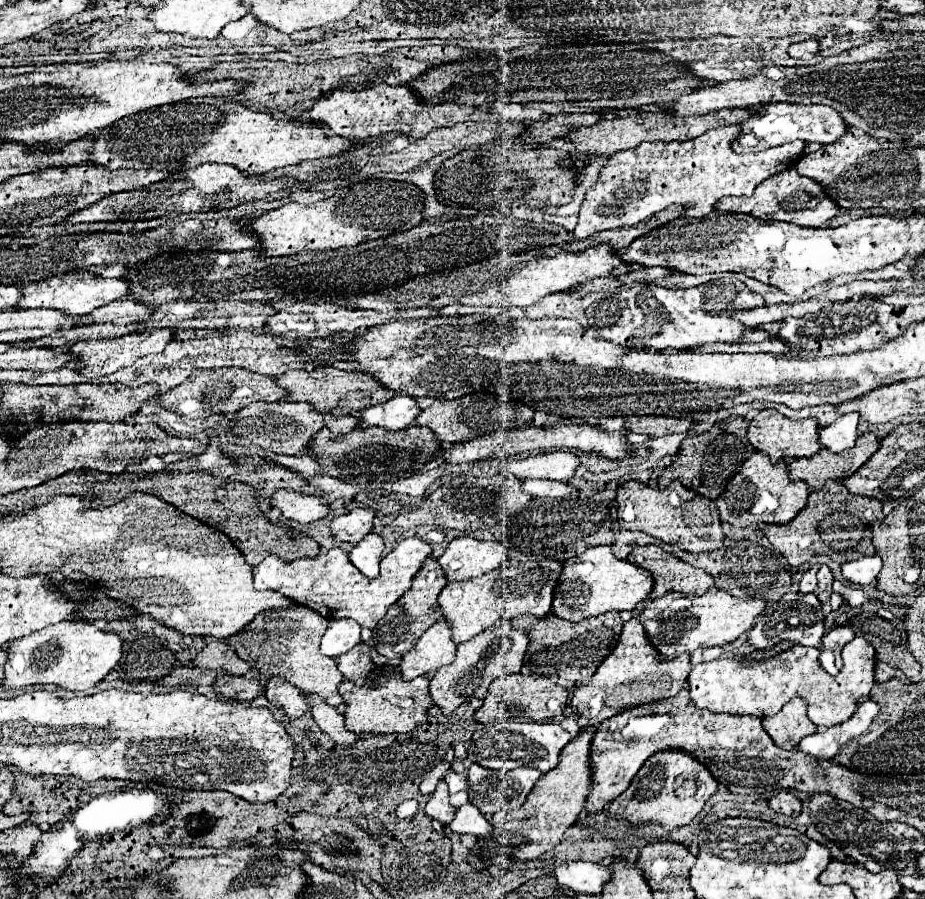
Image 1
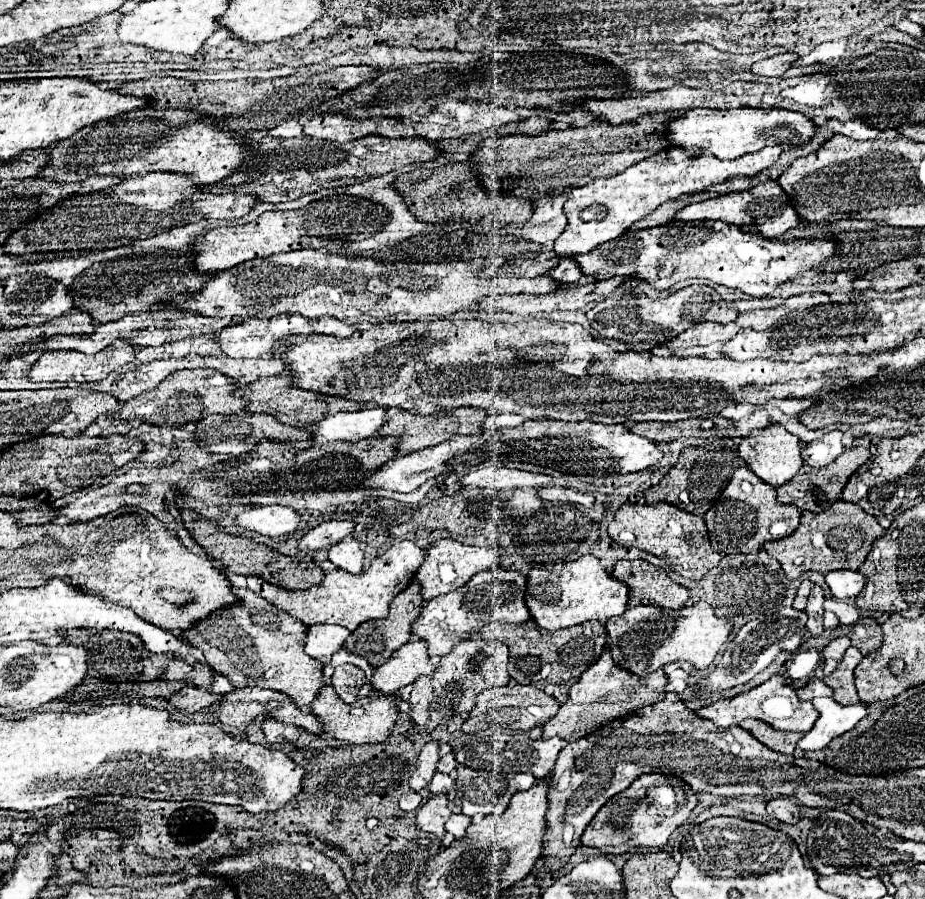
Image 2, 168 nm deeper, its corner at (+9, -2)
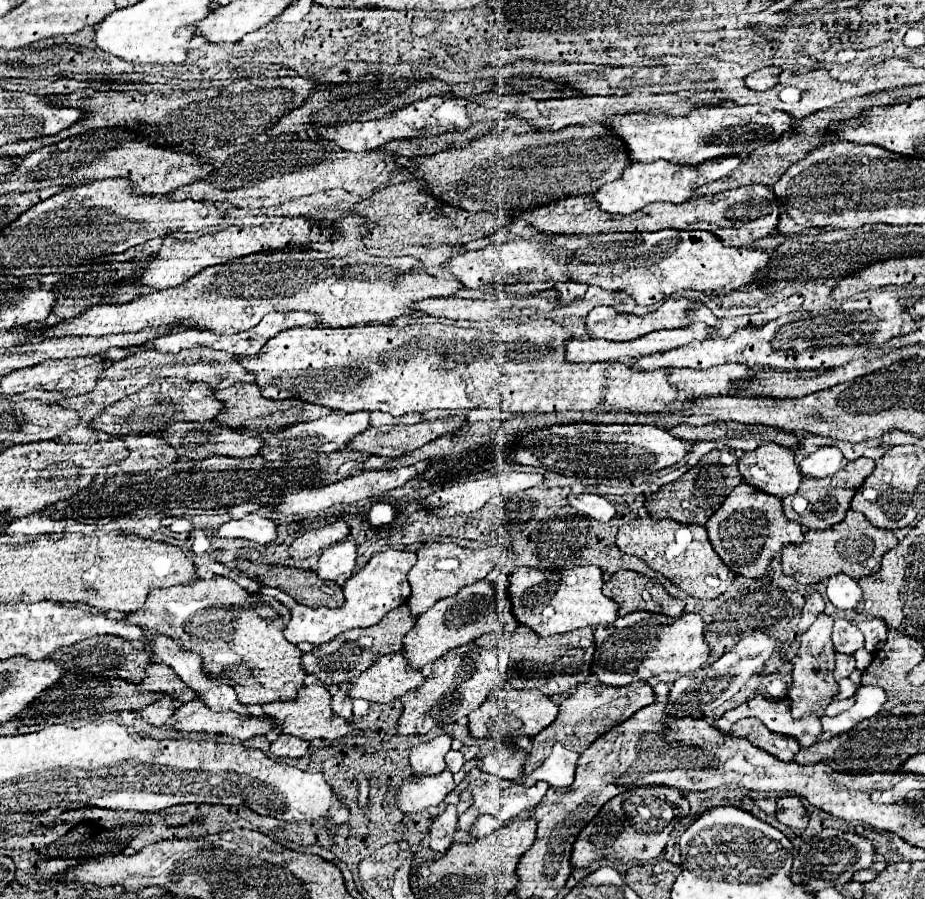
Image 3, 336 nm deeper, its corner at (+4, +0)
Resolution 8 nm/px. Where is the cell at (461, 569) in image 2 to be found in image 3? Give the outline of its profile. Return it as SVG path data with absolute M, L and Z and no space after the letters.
M432 543L428 547L418 549L418 561L408 573L408 583L412 587L412 595L408 599L408 605L412 609L412 615L418 617L424 611L428 611L436 601L456 595L464 585L472 585L480 579L486 579L486 575L494 569L498 561L498 549L486 547L486 549L464 549L456 543Z

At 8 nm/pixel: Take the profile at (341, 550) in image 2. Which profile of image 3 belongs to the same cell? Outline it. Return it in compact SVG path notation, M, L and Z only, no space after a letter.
M342 541L324 549L316 565L316 573L320 575L320 579L336 581L338 575L352 575L358 559L356 549L358 545L352 541Z

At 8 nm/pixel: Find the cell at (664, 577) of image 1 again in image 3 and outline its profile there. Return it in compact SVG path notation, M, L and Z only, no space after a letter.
M630 569L614 573L602 587L606 595L612 595L620 605L620 615L632 611L654 611L670 617L680 617L684 611L684 601L666 593L662 583L654 577L640 575Z

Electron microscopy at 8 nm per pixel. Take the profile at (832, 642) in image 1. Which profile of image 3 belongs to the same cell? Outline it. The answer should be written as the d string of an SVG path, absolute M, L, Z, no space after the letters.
M836 653L836 667L834 667L834 677L836 679L844 679L848 677L856 667L856 661L852 655L848 653Z

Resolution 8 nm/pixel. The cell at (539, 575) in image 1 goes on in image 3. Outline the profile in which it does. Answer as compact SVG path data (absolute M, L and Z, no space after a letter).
M488 579L476 581L474 585L462 587L454 597L440 599L434 607L430 607L416 619L416 625L404 637L404 655L408 657L410 667L422 669L426 663L434 663L450 649L466 645L484 633L504 631L508 617L512 617L508 593L496 593L496 583Z

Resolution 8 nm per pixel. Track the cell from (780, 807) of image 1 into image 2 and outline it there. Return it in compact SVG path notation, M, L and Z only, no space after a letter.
M779 797L767 803L767 813L775 819L779 819L781 823L797 823L801 819L799 815L799 805L793 803L787 797Z

